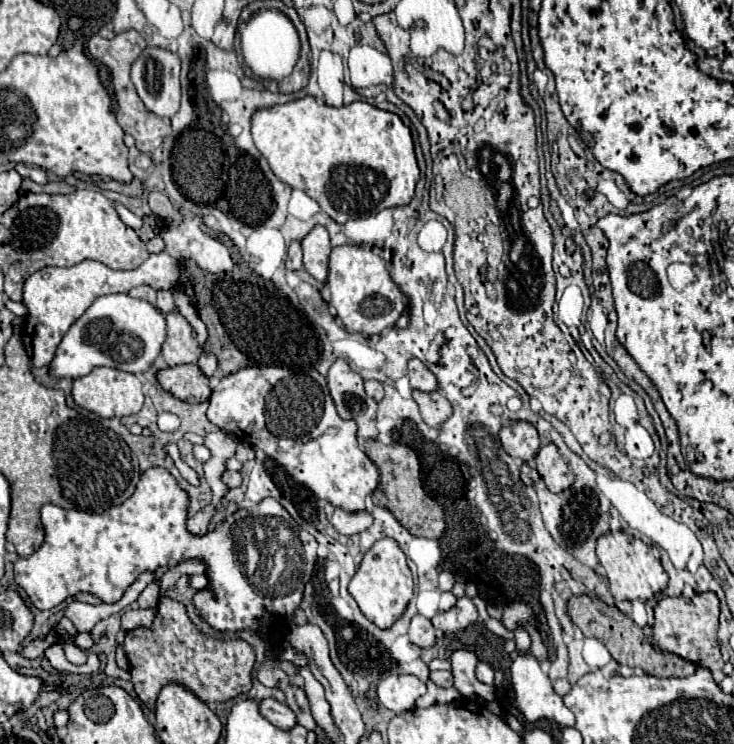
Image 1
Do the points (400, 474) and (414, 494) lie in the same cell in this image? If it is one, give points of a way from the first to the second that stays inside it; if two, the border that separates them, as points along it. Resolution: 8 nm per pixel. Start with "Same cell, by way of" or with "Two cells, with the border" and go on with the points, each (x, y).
Same cell, by way of (407, 486)

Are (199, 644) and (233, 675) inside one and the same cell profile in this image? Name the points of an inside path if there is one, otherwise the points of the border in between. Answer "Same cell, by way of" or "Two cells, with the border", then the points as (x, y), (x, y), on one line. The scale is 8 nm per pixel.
Same cell, by way of (213, 658)

